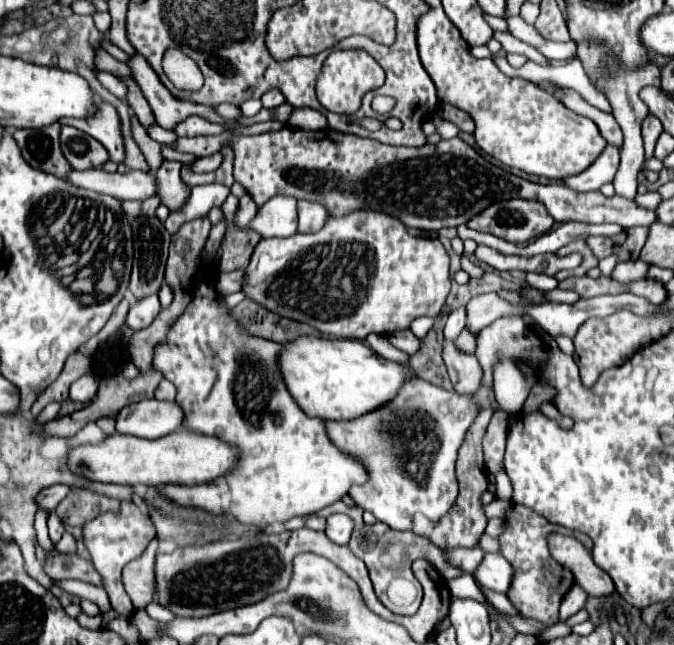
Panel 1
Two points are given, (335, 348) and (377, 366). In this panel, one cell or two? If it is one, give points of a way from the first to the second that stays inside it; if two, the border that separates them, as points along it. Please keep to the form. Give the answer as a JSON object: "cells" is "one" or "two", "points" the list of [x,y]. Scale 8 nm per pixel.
{"cells":"one","points":[[343,364]]}

